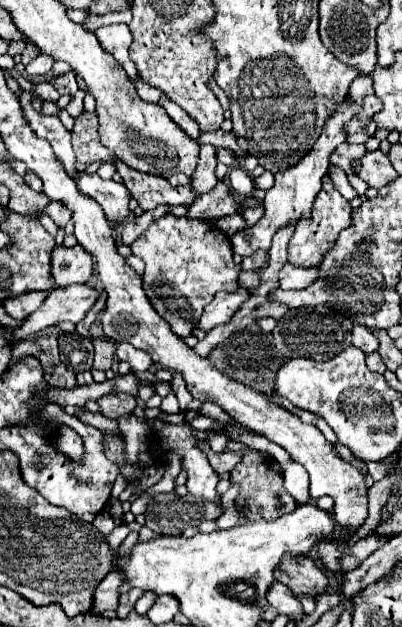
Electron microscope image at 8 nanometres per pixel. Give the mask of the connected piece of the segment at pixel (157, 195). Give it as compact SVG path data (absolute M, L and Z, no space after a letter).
M114 161L114 163L118 165L118 173L120 173L124 185L128 187L128 191L132 193L132 197L138 201L138 205L144 211L150 211L156 205L186 205L186 207L190 207L194 203L194 199L196 199L196 191L194 191L194 187L190 183L184 185L184 187L172 187L162 177L156 177L156 175L150 175L150 173L140 173L140 171L130 169L130 167L126 167L124 163L118 163L118 161Z

